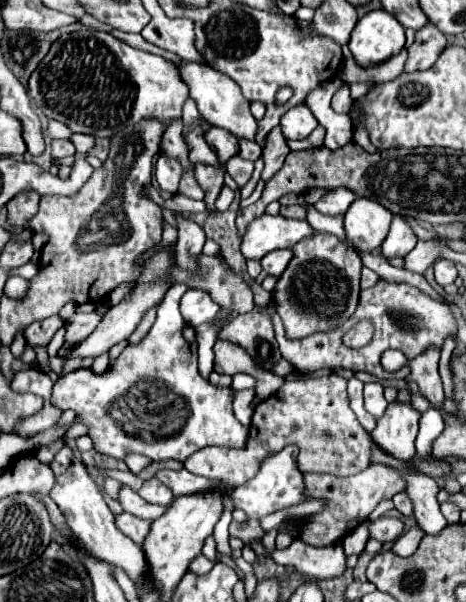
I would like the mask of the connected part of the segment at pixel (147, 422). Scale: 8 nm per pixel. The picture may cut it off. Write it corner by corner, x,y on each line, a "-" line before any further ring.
183,282
173,283
173,287
167,291
165,299
161,301
161,305
157,307
157,319
153,323
153,327
149,329
149,333
137,343
137,345
129,345
123,349
123,353
117,357
115,365
113,365
113,371
107,371
103,375
95,375
91,373
89,369
79,369
79,371
73,371
73,373
67,373
67,375
61,375
59,381
55,383
53,387
53,395
51,395
51,401
53,405
57,405
59,409
73,409
79,417
81,417
81,423
85,423
91,431
89,431
89,437
93,439
95,443
95,449
99,453
105,453
105,455
111,455
111,457
117,457
117,459
125,459
127,453
141,453
141,455
147,455
149,459
153,461
165,461
165,459
175,459
175,461
185,461
189,455
193,455
197,449
203,449
203,447
209,447
209,445
223,445
223,447
237,447
237,449
243,449
245,443
247,443
247,435
249,435
249,429
243,427
237,419
235,419
235,413
233,413
233,395
235,395
235,389
231,387
215,387
211,385
209,381
205,381
199,371
197,371
197,341
195,341
195,331
183,321
181,313
179,313
179,299
183,297
184,293
189,287

